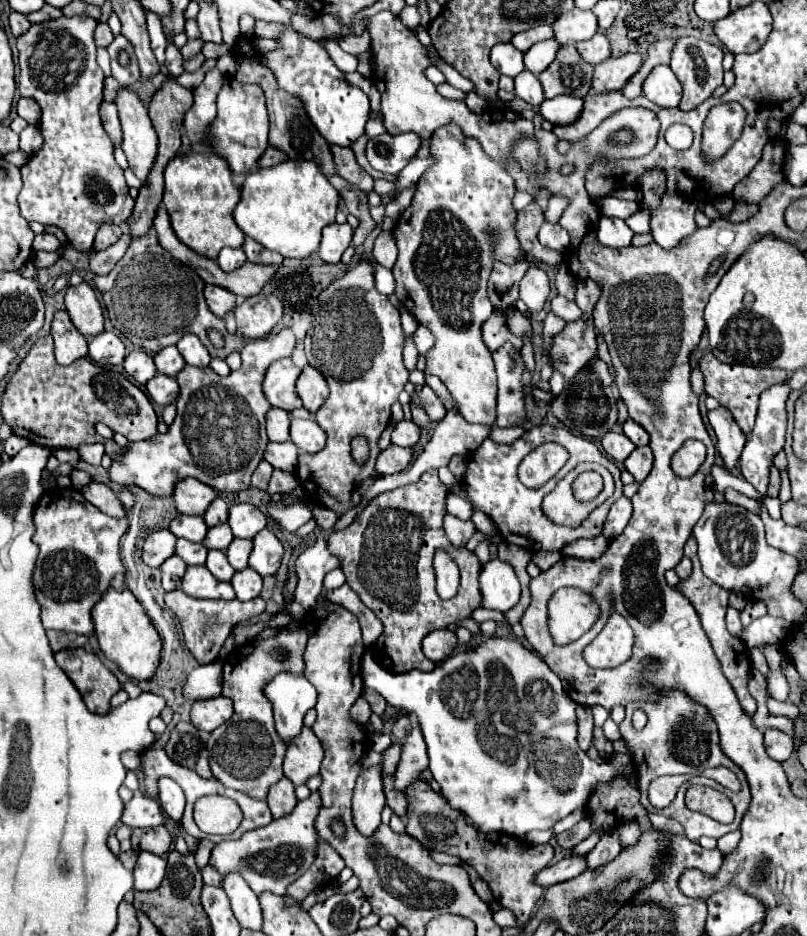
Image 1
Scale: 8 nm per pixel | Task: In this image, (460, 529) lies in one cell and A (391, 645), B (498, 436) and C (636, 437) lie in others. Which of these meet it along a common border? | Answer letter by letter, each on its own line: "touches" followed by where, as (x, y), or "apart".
A: touches (446, 534)
B: apart
C: apart

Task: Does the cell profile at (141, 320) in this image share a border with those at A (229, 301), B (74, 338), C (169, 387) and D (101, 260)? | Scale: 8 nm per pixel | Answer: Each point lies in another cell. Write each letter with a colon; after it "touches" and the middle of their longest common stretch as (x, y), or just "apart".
A: touches (207, 304)
B: apart
C: apart
D: touches (116, 262)

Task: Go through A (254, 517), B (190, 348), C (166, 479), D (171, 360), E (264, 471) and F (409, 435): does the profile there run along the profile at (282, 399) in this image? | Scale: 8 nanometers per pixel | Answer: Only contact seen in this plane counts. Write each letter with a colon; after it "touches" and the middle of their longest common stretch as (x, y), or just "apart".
A: apart
B: apart
C: touches (263, 379)
D: apart
E: apart
F: apart

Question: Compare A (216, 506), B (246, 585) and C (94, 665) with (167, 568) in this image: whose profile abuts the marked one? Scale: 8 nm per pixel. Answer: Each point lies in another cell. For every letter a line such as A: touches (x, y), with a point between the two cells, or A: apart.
A: apart
B: apart
C: apart

